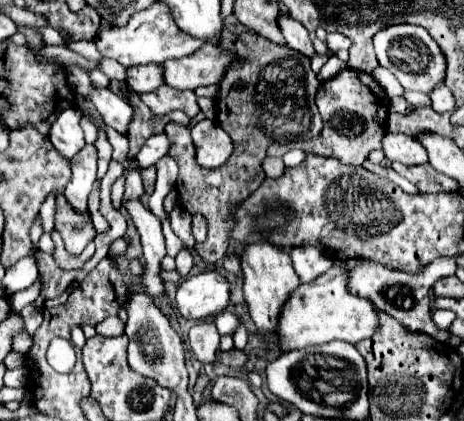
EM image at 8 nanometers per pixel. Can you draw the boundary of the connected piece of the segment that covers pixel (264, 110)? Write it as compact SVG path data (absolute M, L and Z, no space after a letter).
M241 32L235 50L239 50L245 62L231 66L231 72L227 72L221 82L217 98L217 120L223 130L231 134L235 150L225 166L219 166L219 178L205 178L209 170L197 168L197 172L179 172L177 180L179 202L191 206L191 214L203 214L207 220L207 238L195 244L195 252L209 264L219 262L227 252L229 234L237 222L235 208L265 180L261 160L265 158L267 146L315 138L323 126L315 106L319 80L311 70L311 58L255 32Z

